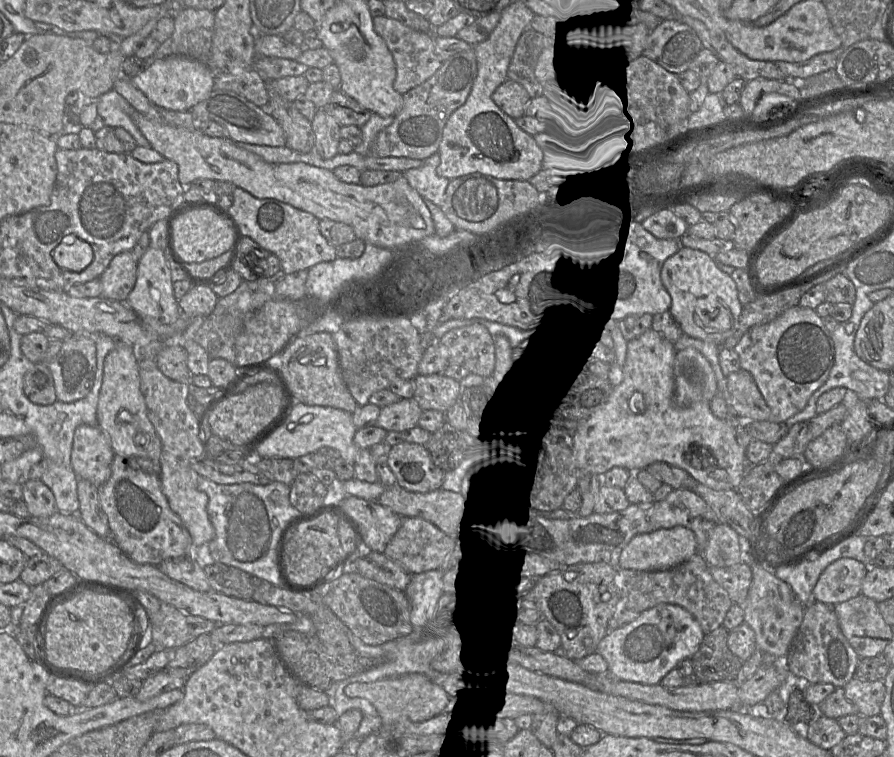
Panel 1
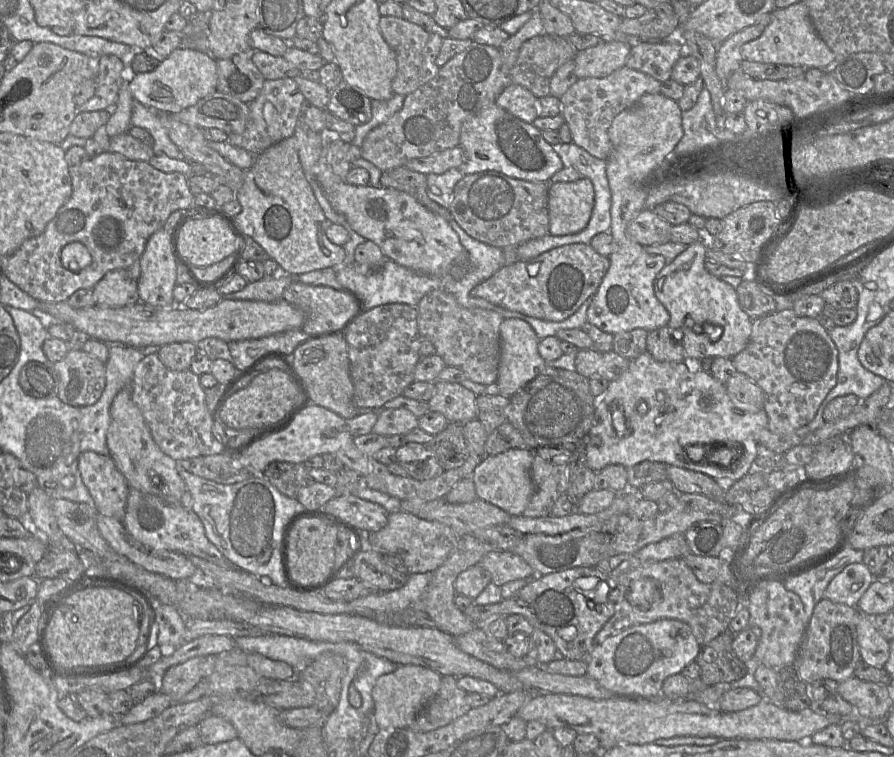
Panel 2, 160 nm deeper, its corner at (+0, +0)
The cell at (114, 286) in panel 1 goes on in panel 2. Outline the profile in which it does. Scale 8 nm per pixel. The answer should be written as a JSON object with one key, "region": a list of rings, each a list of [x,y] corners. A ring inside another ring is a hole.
{"region":[[[129,269],[109,271],[94,287],[95,301],[102,307],[119,308],[140,301],[138,281],[129,275]]]}

